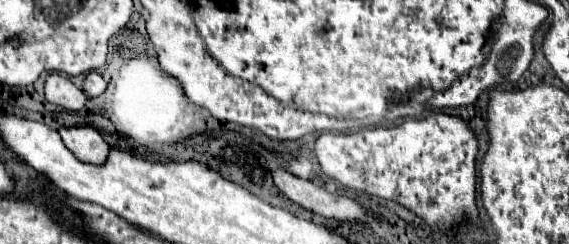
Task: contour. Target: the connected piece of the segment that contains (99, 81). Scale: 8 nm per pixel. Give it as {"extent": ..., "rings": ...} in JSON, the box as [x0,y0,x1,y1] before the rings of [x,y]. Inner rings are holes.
{"extent":[83,71,107,97],"rings":[[[97,71],[87,73],[87,77],[85,77],[85,85],[83,85],[83,91],[85,91],[87,95],[91,95],[91,97],[99,97],[99,95],[105,91],[105,87],[107,87],[107,83],[105,83],[105,79],[103,79]]]}

